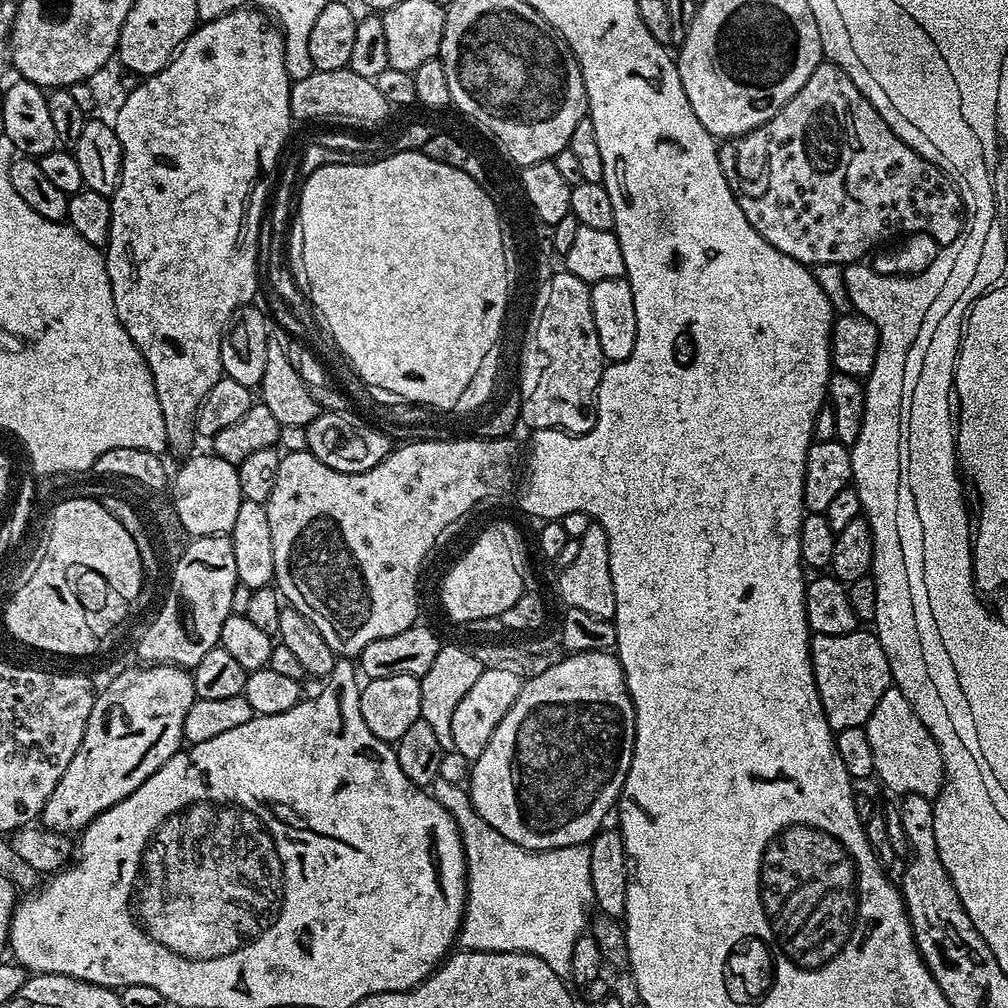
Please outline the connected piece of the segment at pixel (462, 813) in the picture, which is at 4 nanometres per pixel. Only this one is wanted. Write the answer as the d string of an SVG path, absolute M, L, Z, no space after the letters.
M438 778L430 785L430 794L454 818L464 847L466 891L459 947L470 952L529 952L542 958L542 962L546 962L554 974L571 977L570 954L574 954L574 942L585 935L584 923L588 920L588 911L594 908L588 844L532 852L529 848L510 842L510 838L502 838L502 834L498 834L490 822L480 820L476 824L468 824L476 816L472 799L461 785L459 788L454 781L444 779Z

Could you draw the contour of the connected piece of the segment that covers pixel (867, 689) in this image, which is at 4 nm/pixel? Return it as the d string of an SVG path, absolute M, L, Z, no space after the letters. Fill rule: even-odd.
M857 630L850 634L813 635L810 643L818 698L833 733L864 727L874 714L874 706L878 706L878 698L892 684L890 662L886 662L880 639L871 631Z

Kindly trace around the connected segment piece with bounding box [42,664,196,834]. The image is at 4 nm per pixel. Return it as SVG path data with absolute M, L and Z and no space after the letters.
M177 664L139 667L118 673L104 689L99 689L82 742L74 758L70 758L66 774L58 778L54 794L46 798L42 813L45 829L61 834L79 833L98 814L134 794L150 774L181 751L186 714L196 701L192 673Z

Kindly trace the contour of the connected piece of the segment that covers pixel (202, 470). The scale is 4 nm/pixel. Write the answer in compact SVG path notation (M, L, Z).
M192 454L177 472L170 484L170 499L176 509L182 529L189 537L223 536L231 533L238 518L238 506L244 501L238 486L236 465L218 458L214 454L196 456Z

